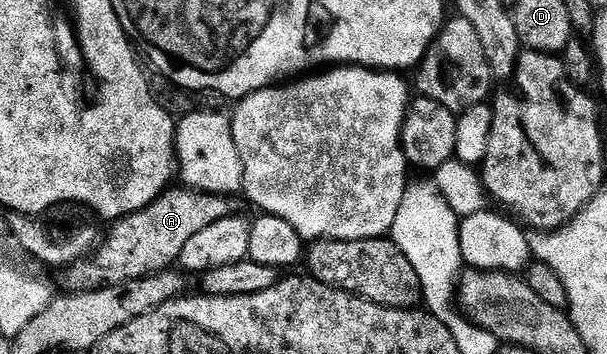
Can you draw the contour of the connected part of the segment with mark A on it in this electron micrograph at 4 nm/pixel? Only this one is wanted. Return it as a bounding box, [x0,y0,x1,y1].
[62,186,237,292]

